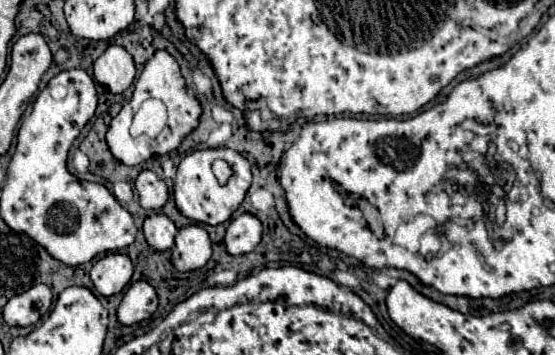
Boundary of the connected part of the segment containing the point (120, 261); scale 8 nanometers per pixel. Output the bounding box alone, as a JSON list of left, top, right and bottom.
[91,254,133,296]

